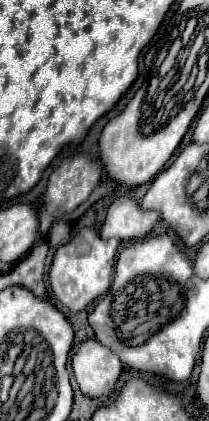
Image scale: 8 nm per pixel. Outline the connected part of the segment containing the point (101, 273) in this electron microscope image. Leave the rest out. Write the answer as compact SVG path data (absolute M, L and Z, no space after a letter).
M83 227L69 243L61 245L53 257L53 265L49 269L49 283L55 297L69 311L83 311L95 299L105 295L113 281L113 265L115 251L119 247L119 239L101 239L95 229Z

